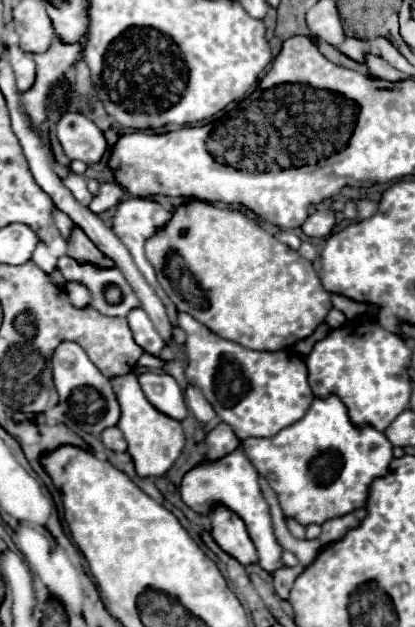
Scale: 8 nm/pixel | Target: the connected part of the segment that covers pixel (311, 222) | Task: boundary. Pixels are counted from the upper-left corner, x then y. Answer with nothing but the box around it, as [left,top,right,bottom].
[302,211,334,237]

